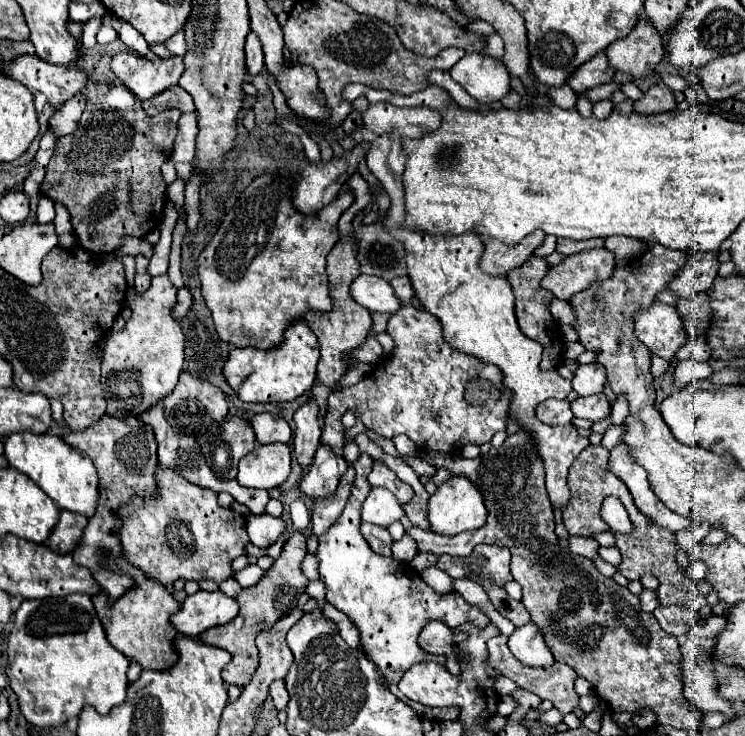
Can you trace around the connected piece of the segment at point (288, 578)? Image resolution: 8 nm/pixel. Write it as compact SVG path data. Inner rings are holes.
M301 532L291 534L291 538L285 542L281 556L275 560L275 564L263 574L263 578L247 588L241 590L235 598L235 602L239 604L239 614L233 618L233 622L225 624L225 626L215 626L207 632L201 634L199 640L203 640L205 644L217 646L227 650L233 658L231 662L223 668L223 680L225 684L233 684L233 686L247 686L251 676L255 674L255 668L259 664L259 650L255 646L255 638L259 632L273 628L273 624L277 620L281 620L283 616L287 616L299 602L299 596L305 592L307 588L307 578L301 572L301 562L307 554L307 546L305 546L305 536Z

